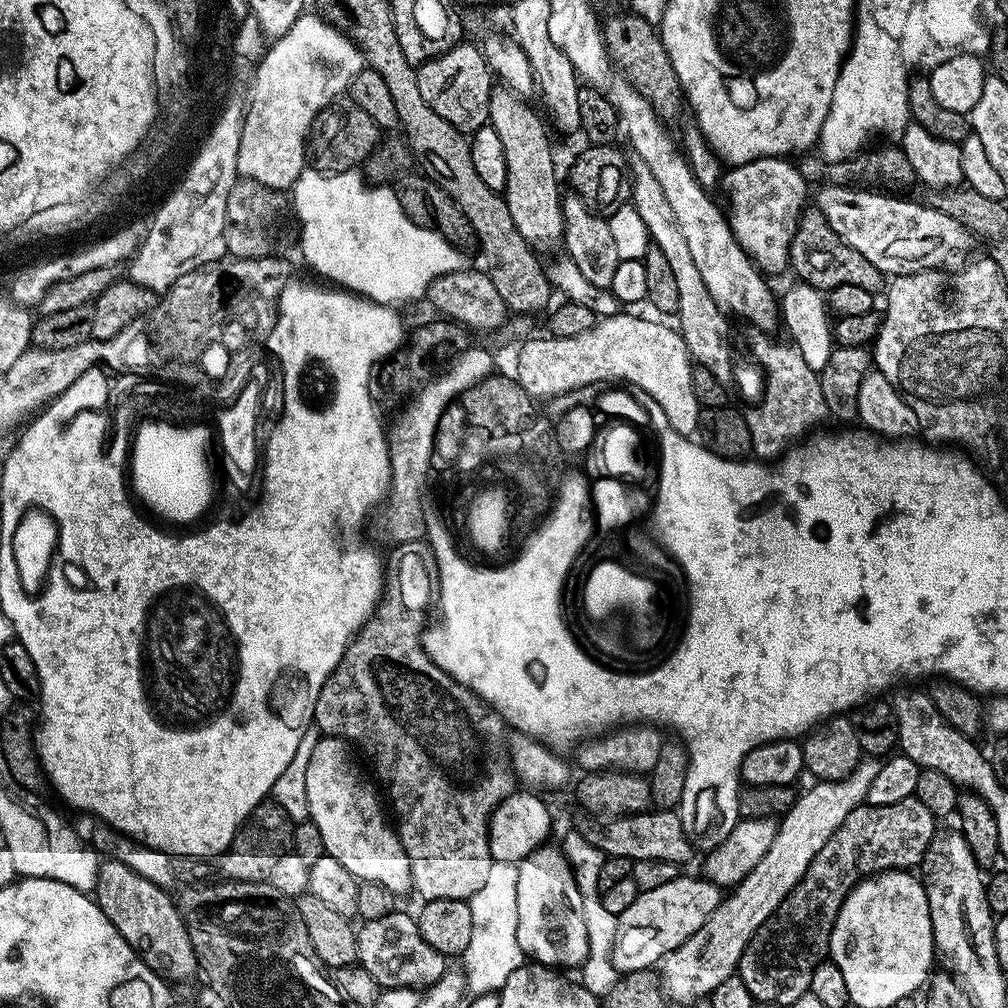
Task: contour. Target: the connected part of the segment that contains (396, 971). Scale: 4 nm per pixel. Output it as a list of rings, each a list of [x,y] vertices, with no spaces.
[[[403,910],[386,914],[386,918],[374,918],[359,925],[357,942],[358,963],[370,970],[380,983],[381,989],[413,988],[425,990],[442,978],[446,969],[446,958],[422,938],[415,919]]]

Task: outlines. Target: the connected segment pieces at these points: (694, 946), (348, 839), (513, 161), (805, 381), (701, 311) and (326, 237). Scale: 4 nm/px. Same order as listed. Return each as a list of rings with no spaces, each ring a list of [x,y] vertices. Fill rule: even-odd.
[[[861,759],[859,766],[846,778],[821,780],[813,783],[813,788],[808,788],[805,792],[801,791],[797,795],[790,810],[779,817],[776,837],[774,842],[770,842],[770,850],[766,850],[762,862],[758,862],[758,866],[754,866],[754,870],[750,874],[746,874],[746,878],[741,884],[735,885],[731,889],[732,896],[725,895],[721,899],[714,914],[710,914],[710,918],[695,934],[686,938],[686,942],[682,942],[682,946],[669,952],[660,961],[658,965],[659,983],[669,1001],[677,1000],[680,1004],[688,1004],[692,999],[701,998],[702,1000],[712,995],[714,986],[719,986],[720,983],[726,982],[726,978],[737,975],[740,959],[750,938],[754,938],[756,931],[775,914],[780,903],[790,894],[790,890],[794,890],[794,886],[806,874],[810,862],[814,862],[818,850],[822,850],[822,846],[826,846],[826,842],[830,842],[830,838],[838,830],[838,826],[842,826],[842,822],[846,822],[849,814],[867,801],[870,782],[874,782],[874,777],[877,776],[880,766],[879,759]]]
[[[321,735],[320,741],[314,746],[306,769],[308,820],[318,826],[325,853],[338,858],[338,862],[342,862],[342,866],[346,866],[346,870],[350,870],[357,881],[378,882],[386,886],[386,890],[397,894],[411,893],[412,875],[406,850],[386,815],[381,793],[371,779],[368,781],[360,773],[351,751],[353,749],[348,741],[339,736]]]
[[[493,87],[490,98],[490,114],[488,123],[494,126],[498,139],[502,141],[502,150],[506,154],[506,186],[503,190],[506,206],[510,206],[510,218],[514,218],[514,226],[518,226],[518,234],[533,249],[552,248],[561,243],[564,238],[564,205],[562,191],[556,181],[556,164],[552,161],[552,140],[543,120],[528,105],[527,99],[521,98],[511,88]]]
[[[760,330],[748,344],[751,359],[763,373],[763,395],[744,412],[750,426],[752,452],[761,462],[776,462],[789,448],[801,443],[809,434],[815,433],[823,420],[829,419],[828,407],[819,386],[820,373],[810,370],[796,345],[783,344],[780,340],[771,340],[767,331]]]
[[[631,155],[628,160],[628,172],[631,178],[631,205],[646,226],[653,245],[665,255],[666,262],[673,271],[674,282],[677,283],[679,308],[676,313],[676,319],[679,320],[677,327],[688,354],[699,367],[710,370],[710,374],[718,378],[718,382],[726,386],[731,385],[736,364],[735,361],[732,362],[730,344],[726,336],[727,317],[714,302],[710,290],[706,288],[706,282],[703,281],[702,274],[691,257],[690,246],[687,245],[682,228],[678,225],[678,218],[675,217],[670,202],[662,192],[662,186],[654,178],[646,162],[642,161],[640,156]]]
[[[305,167],[304,173],[296,179],[296,183],[290,189],[292,195],[292,208],[296,211],[296,220],[300,223],[300,252],[304,255],[304,260],[317,272],[325,281],[331,282],[336,286],[343,286],[347,291],[357,293],[373,300],[375,304],[386,304],[389,306],[401,306],[400,304],[408,304],[411,300],[423,301],[428,294],[428,287],[438,276],[445,276],[451,272],[465,271],[464,256],[459,252],[457,245],[453,241],[448,240],[440,232],[434,231],[432,228],[423,228],[419,222],[409,218],[402,210],[402,206],[398,202],[395,191],[391,187],[388,188],[371,188],[369,181],[365,179],[359,171],[350,172],[317,172],[315,168]]]

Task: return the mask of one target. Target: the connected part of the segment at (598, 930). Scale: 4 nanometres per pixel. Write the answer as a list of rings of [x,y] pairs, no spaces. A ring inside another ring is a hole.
[[[578,830],[566,833],[560,842],[560,848],[576,873],[576,884],[582,894],[582,910],[588,931],[588,958],[579,969],[578,980],[586,990],[590,990],[598,998],[601,998],[614,986],[618,977],[617,970],[612,964],[612,937],[616,930],[618,917],[605,909],[601,900],[602,893],[597,886],[598,873],[605,855],[590,842],[586,842],[586,838]]]

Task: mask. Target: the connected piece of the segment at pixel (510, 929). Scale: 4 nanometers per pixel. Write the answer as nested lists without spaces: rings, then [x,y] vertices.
[[[493,861],[482,890],[478,890],[469,900],[473,930],[470,944],[462,957],[462,971],[466,976],[469,997],[498,992],[510,974],[526,962],[517,938],[517,870],[517,865]]]

